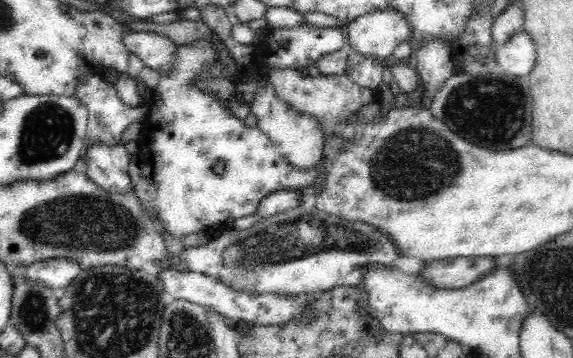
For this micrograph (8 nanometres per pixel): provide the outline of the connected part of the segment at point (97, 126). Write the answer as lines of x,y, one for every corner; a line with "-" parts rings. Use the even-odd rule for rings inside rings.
90,77
84,85
80,85
76,89
76,98
83,101
89,109
89,118
87,123
86,137
84,138
83,147
89,147
94,143
102,143
109,146
120,144
122,139
122,132
132,125
132,123
140,122
146,119
146,116
154,111
149,101
144,102
138,107
128,107
120,98
115,85
108,83
101,77

